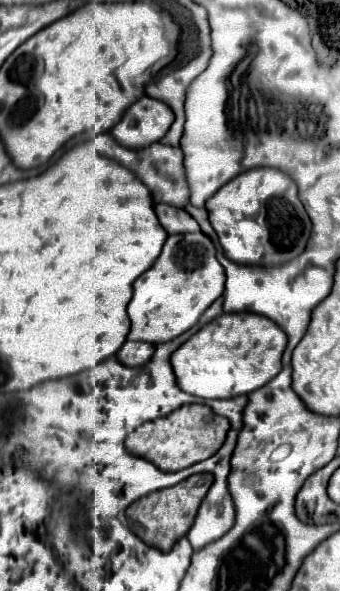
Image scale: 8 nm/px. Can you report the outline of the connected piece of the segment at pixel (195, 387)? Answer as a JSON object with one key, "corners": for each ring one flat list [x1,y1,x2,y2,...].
{"corners":[[239,312,221,314,205,324,171,356,177,386,187,394,205,400,225,400,265,386,281,370,281,356,287,346,285,332,265,316]]}

